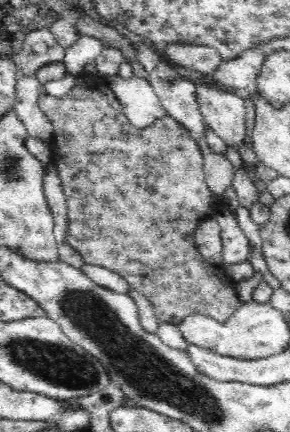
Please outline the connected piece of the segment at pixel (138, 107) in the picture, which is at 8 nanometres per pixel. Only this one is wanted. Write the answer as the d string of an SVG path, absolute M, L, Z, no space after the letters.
M118 74L108 78L109 86L113 89L116 97L123 107L125 115L131 121L133 126L137 128L147 128L151 126L158 118L167 115L167 111L163 109L160 98L150 85L147 78L133 76L128 79L121 78Z

